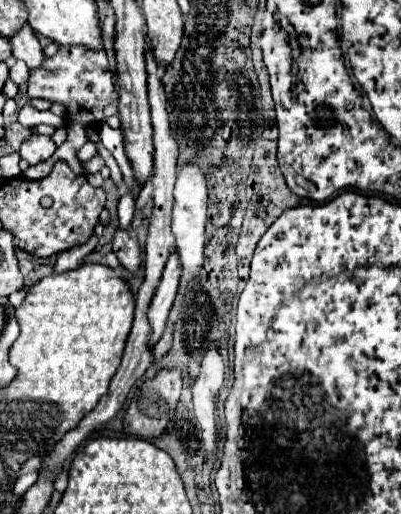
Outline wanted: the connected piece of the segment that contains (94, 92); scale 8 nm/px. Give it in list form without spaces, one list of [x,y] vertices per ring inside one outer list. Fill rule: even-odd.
[[[62,46],[56,56],[48,58],[40,68],[30,70],[30,82],[28,82],[28,96],[30,98],[42,98],[48,102],[62,104],[66,108],[64,120],[66,120],[66,130],[68,138],[62,146],[56,148],[54,156],[50,160],[44,160],[42,164],[30,166],[24,172],[24,178],[28,180],[42,180],[52,172],[52,166],[58,160],[68,162],[68,166],[78,172],[80,176],[86,176],[86,170],[82,162],[78,160],[78,150],[88,142],[88,130],[98,128],[96,122],[102,122],[102,110],[104,106],[112,104],[112,96],[116,92],[114,88],[114,74],[108,66],[108,58],[104,47],[99,50],[90,50],[84,46]]]

